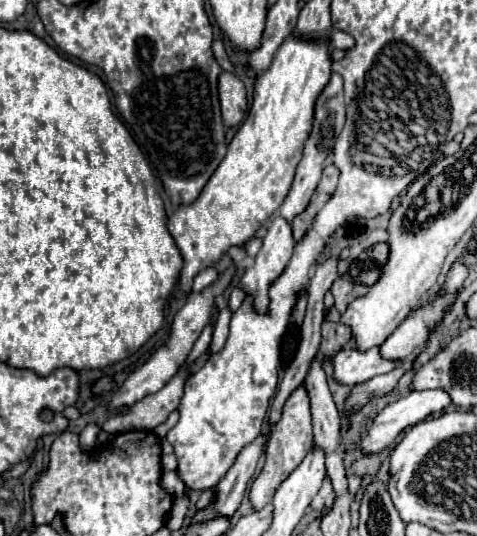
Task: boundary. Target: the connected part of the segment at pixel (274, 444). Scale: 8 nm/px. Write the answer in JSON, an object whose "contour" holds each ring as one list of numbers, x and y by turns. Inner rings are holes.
{"contour":[[299,385,283,405,283,415,275,425,275,431,267,445,267,461,261,475,251,485,251,503,255,509,263,509,275,495,277,487,297,469,297,465,305,459,305,455,313,449,313,417,311,417,311,401,305,385]]}

